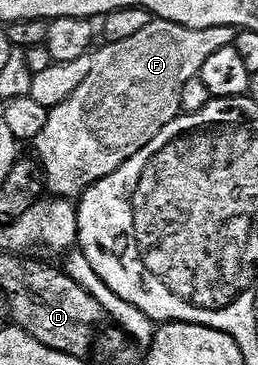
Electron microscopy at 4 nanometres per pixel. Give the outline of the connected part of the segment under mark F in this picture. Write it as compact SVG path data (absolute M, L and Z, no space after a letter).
M157 23L146 24L131 39L123 39L123 43L101 45L92 54L93 66L87 79L79 83L67 101L48 110L47 123L33 138L31 148L37 152L44 184L54 198L80 198L95 182L139 155L182 112L183 87L198 80L203 63L215 51L230 48L238 34L228 25L187 29L153 24Z

